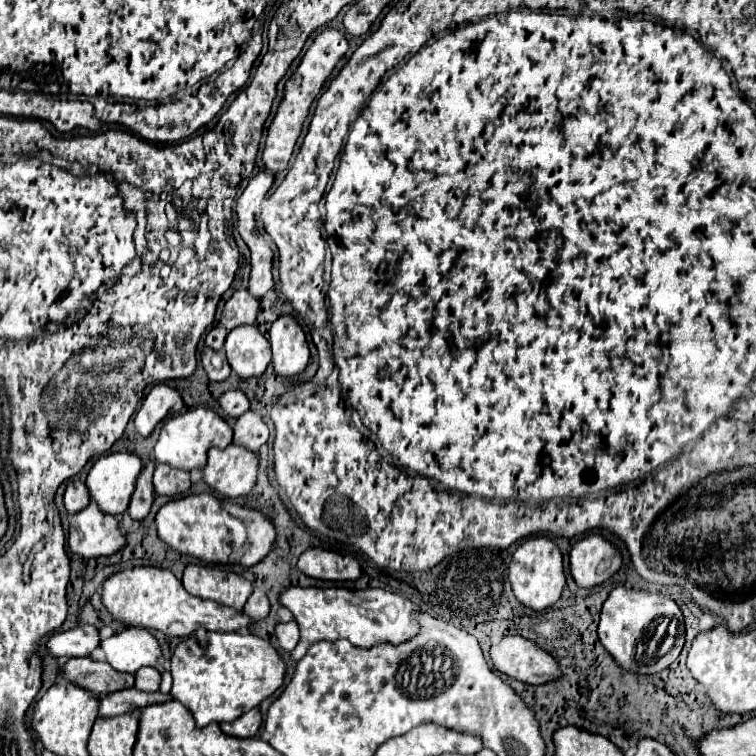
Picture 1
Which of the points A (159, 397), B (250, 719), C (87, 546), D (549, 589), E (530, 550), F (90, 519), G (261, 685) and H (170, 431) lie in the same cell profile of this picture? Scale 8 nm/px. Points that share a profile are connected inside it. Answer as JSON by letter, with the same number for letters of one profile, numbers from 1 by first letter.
{"A":1,"B":2,"C":3,"D":4,"E":4,"F":3,"G":5,"H":6}

